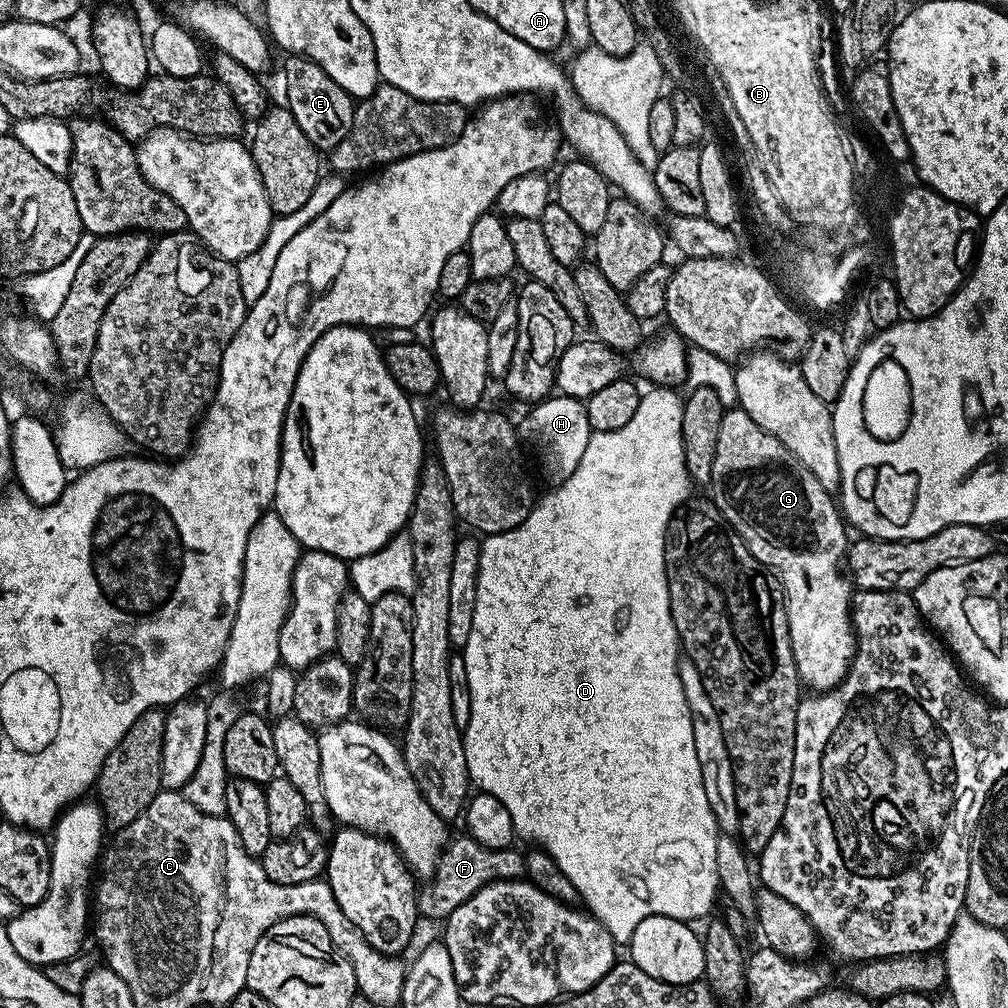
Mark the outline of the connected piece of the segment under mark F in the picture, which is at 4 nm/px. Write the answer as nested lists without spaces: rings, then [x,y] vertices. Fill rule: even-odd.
[[[468,834],[461,840],[453,839],[440,854],[440,863],[436,865],[428,889],[418,896],[418,912],[421,917],[429,916],[432,920],[443,921],[462,902],[469,900],[478,890],[495,880],[519,880],[525,875],[523,851],[515,852],[515,847],[504,849],[488,849]]]

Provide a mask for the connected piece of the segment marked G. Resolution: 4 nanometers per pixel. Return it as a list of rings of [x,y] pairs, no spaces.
[[[739,406],[729,407],[722,418],[710,491],[711,499],[728,519],[729,526],[744,539],[750,554],[769,568],[784,587],[790,646],[794,650],[801,685],[808,687],[809,684],[812,687],[809,689],[817,693],[837,688],[856,655],[856,634],[850,611],[854,588],[842,571],[842,561],[850,545],[849,529],[833,493],[826,491],[822,482],[818,482],[818,478],[814,478],[814,474],[810,474],[810,470],[790,454],[774,434],[762,430],[762,426]]]

